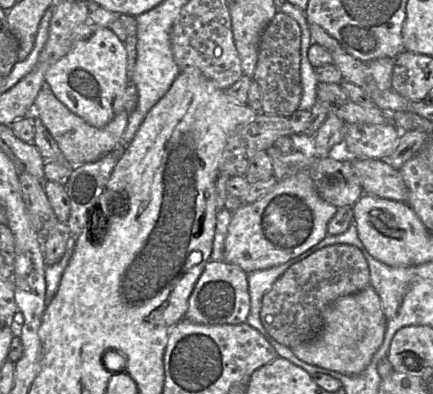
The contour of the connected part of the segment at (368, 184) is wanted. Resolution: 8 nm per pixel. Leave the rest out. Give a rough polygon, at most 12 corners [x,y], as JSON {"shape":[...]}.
{"shape":[[383,160],[350,163],[363,193],[407,203],[399,170]]}

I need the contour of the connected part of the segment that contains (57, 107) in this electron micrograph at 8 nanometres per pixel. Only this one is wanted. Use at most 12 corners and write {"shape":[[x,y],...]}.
{"shape":[[45,85],[34,101],[70,166],[105,156],[120,144],[129,113],[96,128]]}

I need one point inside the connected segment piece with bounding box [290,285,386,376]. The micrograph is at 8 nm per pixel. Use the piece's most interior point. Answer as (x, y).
(353, 329)

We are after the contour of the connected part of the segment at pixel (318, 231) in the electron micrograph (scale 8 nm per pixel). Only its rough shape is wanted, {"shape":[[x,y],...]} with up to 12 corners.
{"shape":[[308,171],[232,214],[223,260],[247,274],[318,244],[337,207]]}

